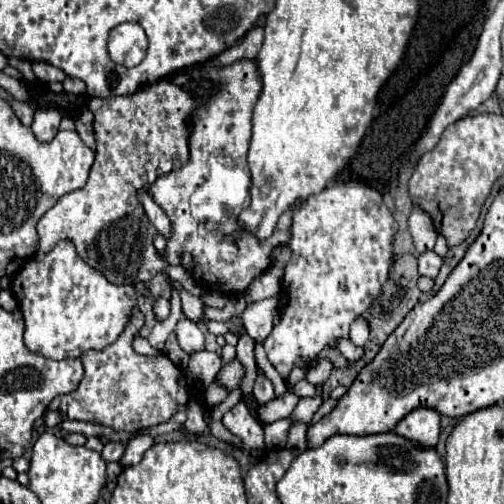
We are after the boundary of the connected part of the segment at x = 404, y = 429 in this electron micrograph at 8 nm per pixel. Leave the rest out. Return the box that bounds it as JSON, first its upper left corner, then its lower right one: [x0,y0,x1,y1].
[394,409,440,449]

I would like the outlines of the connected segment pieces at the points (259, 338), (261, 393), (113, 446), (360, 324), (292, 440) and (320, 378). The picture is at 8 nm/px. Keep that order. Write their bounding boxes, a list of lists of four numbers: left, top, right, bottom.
[[242,293,282,345],[252,371,276,403],[102,441,124,461],[348,317,368,347],[288,421,308,455],[306,359,332,385]]

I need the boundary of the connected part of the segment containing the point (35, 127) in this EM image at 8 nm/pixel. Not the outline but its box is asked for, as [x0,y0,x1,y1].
[32,109,60,143]

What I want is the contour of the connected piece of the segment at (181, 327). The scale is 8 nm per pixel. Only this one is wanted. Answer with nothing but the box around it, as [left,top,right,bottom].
[176,317,204,353]

